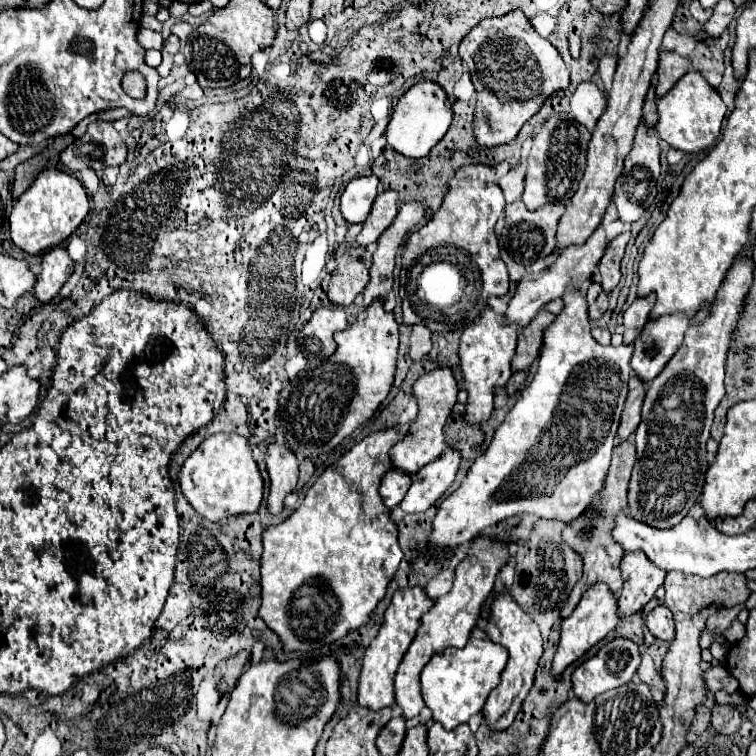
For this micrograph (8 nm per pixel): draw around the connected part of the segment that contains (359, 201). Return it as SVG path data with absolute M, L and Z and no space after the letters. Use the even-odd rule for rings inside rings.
M361 176L347 184L341 196L341 214L347 220L347 224L365 222L377 196L377 186L379 186L377 176Z

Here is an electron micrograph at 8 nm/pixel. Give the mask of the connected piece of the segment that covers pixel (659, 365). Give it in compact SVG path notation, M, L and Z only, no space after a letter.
M681 314L661 316L661 320L649 320L645 324L643 332L635 340L635 352L633 352L633 358L631 358L631 368L635 370L635 374L643 382L651 382L665 368L665 364L671 360L671 356L683 344L683 338L685 338L685 332L687 332L689 324L691 324L691 320L687 316L681 316Z

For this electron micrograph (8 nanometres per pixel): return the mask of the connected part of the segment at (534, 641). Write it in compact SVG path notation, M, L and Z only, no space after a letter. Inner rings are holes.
M501 592L495 598L495 602L491 606L489 626L485 632L495 644L501 644L509 650L509 662L501 674L501 684L489 694L487 704L483 708L483 718L485 718L487 728L491 732L503 732L513 724L513 720L521 708L521 702L525 700L525 696L529 694L529 690L533 686L533 676L535 676L539 658L543 654L543 638L541 638L537 624L533 624L533 620L515 604L515 600L509 596L509 592Z

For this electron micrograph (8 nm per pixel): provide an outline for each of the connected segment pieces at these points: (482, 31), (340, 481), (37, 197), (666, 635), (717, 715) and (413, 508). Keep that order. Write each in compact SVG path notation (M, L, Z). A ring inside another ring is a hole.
M521 10L481 20L461 40L459 56L469 66L477 90L475 136L483 148L509 144L555 90L569 86L569 70L561 54L549 40L533 30ZM495 36L499 36L499 40L495 40Z
M391 426L391 428L385 428L385 430L377 430L373 434L369 434L367 438L363 438L359 444L355 444L339 462L335 462L333 466L329 466L321 476L319 480L309 488L303 504L299 506L299 510L295 510L285 522L277 524L277 526L269 526L265 532L263 532L263 556L261 556L261 588L263 588L263 602L261 602L261 618L265 620L265 624L275 632L279 634L279 638L283 640L283 646L287 652L293 652L293 650L299 650L299 652L313 652L319 648L319 644L329 644L329 642L335 642L339 638L343 638L347 632L351 630L357 630L359 626L367 624L369 622L369 614L373 612L373 608L379 604L379 600L385 596L385 590L387 590L387 584L391 582L401 558L403 558L403 552L397 544L397 524L391 522L391 510L385 508L383 500L381 500L381 494L379 494L379 486L381 486L381 478L385 476L385 472L389 472L393 468L393 462L389 458L389 450L395 442L399 442L403 438L403 428L401 426Z
M47 168L37 176L37 180L29 186L29 190L15 200L15 206L9 216L11 240L23 252L39 254L67 240L83 222L87 210L89 210L89 198L83 184L63 170Z
M657 606L655 610L651 610L647 614L647 628L657 640L671 642L675 636L675 622L671 610L665 606Z
M713 706L711 724L719 734L735 734L741 728L741 716L733 706Z
M449 446L439 456L439 460L425 464L421 472L413 474L413 484L403 502L399 504L405 510L405 514L425 512L429 506L433 506L453 484L459 464L461 464L461 452Z

